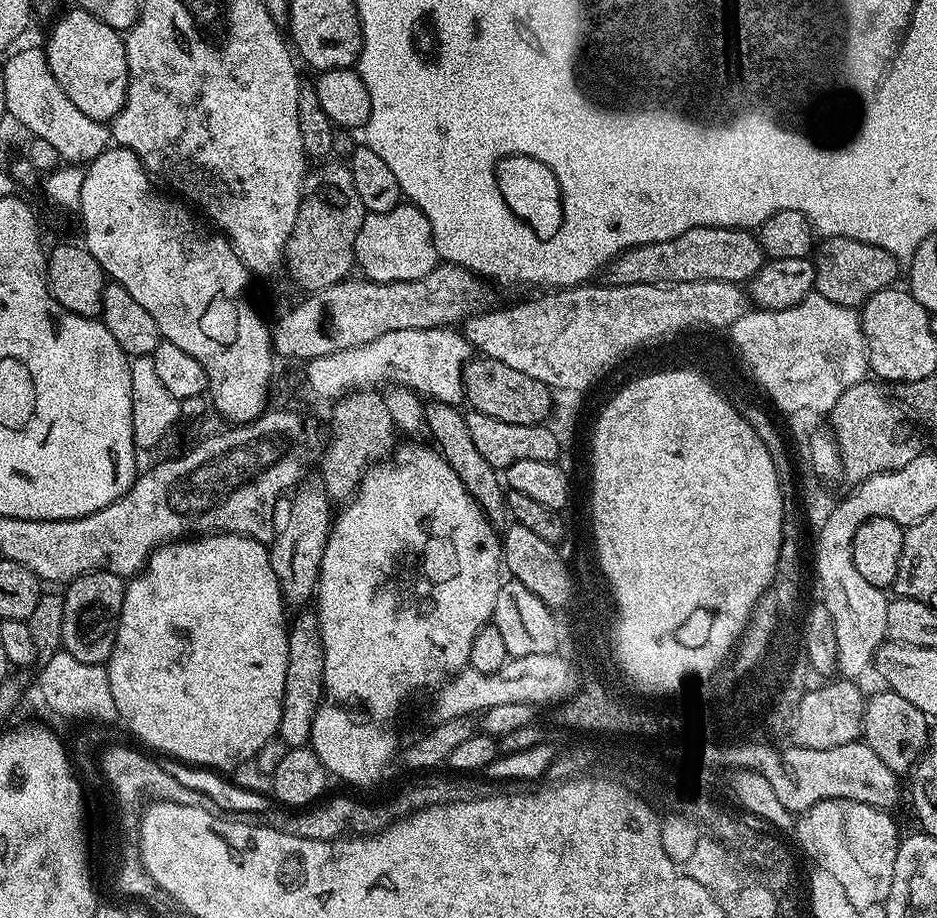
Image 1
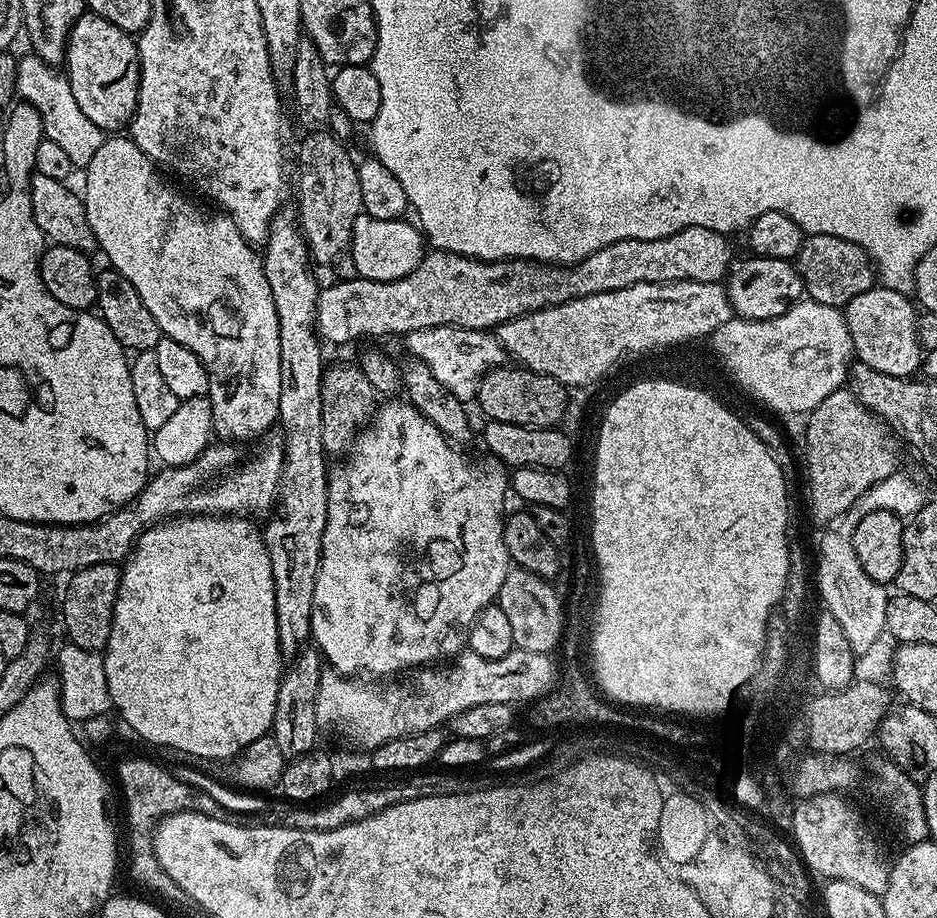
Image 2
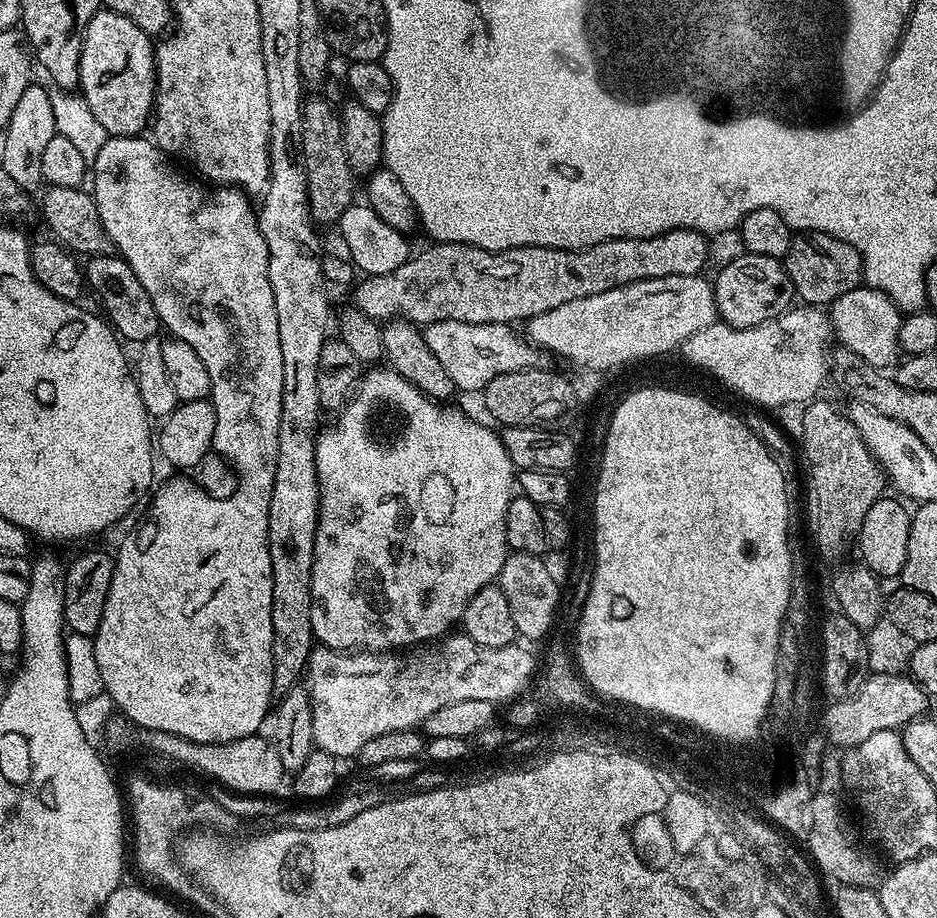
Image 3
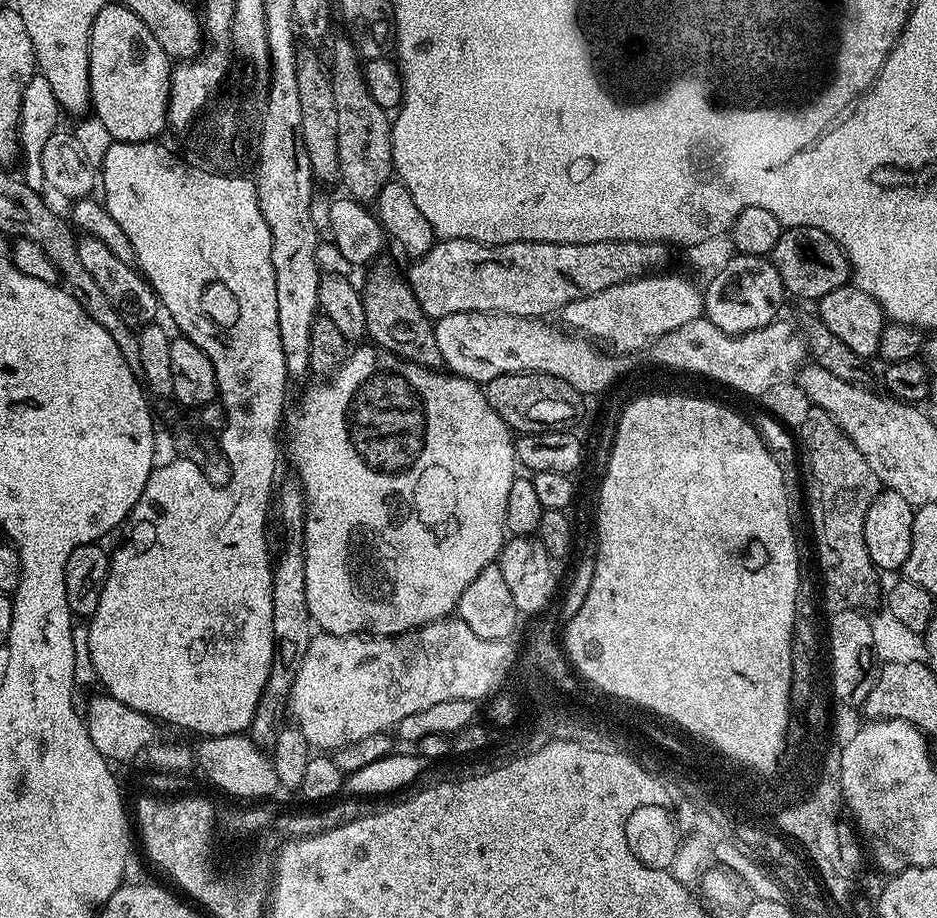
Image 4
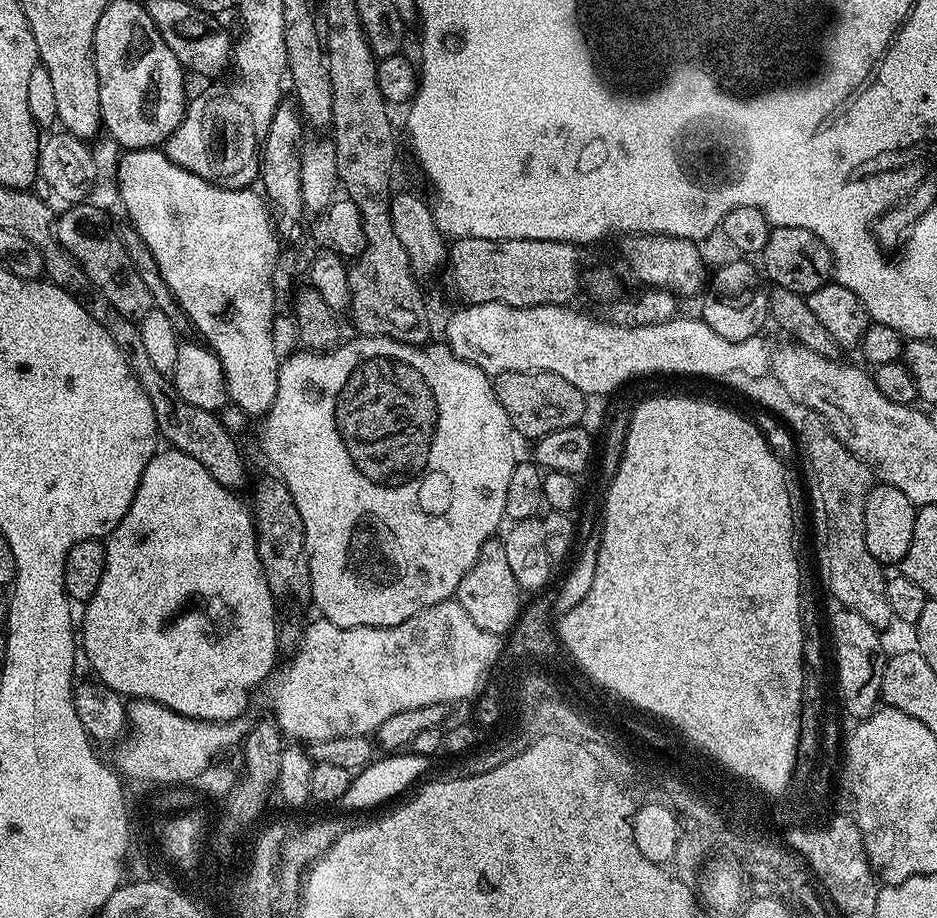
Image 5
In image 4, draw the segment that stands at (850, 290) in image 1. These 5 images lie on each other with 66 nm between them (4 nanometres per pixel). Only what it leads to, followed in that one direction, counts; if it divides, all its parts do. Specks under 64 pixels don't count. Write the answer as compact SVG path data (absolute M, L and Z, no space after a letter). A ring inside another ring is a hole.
M785 227L778 238L778 246L774 246L770 257L778 270L778 278L782 278L785 293L789 297L797 296L800 300L819 302L830 290L838 290L838 286L849 283L850 265L838 242L817 228Z

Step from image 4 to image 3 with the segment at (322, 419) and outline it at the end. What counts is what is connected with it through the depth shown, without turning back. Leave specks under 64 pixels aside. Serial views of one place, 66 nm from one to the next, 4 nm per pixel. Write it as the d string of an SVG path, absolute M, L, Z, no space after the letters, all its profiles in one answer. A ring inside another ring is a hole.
M372 366L372 367L369 367L369 368L368 368L368 369L367 369L367 371L365 371L365 372L364 372L364 373L363 373L363 375L361 375L361 377L360 377L360 379L359 379L359 381L358 381L358 383L357 383L357 385L356 385L356 387L355 387L355 389L354 389L354 391L353 391L353 392L352 392L352 393L351 393L351 396L350 396L350 399L349 399L349 400L348 400L348 401L347 401L347 403L345 403L345 405L344 405L344 407L343 407L343 408L341 408L341 409L339 409L339 412L338 412L338 415L337 415L337 416L340 416L340 417L338 417L338 418L337 418L337 420L336 420L336 424L332 424L332 425L330 425L330 426L329 426L329 428L328 428L328 429L326 429L326 430L325 430L325 432L324 432L324 429L323 429L323 431L321 431L321 432L320 432L320 433L319 433L319 435L317 435L317 438L316 438L316 477L317 477L317 478L318 478L318 482L319 482L319 483L320 483L320 521L319 521L319 522L318 522L318 526L317 526L317 527L316 527L316 537L315 537L315 538L314 538L314 566L313 566L313 567L312 567L312 609L311 609L311 610L310 610L310 622L311 622L311 623L312 623L312 635L313 635L313 637L315 637L315 639L316 639L316 640L317 640L317 641L319 641L319 643L320 643L320 644L321 644L321 645L323 645L323 647L326 647L326 648L339 648L339 649L341 649L341 650L363 650L363 651L365 651L365 652L391 652L391 651L393 651L393 650L407 650L407 649L409 649L409 648L411 648L411 647L413 647L413 646L416 646L416 645L419 645L419 644L420 644L420 643L421 643L421 642L436 642L436 641L439 641L439 640L440 640L440 639L441 639L441 637L443 637L443 636L444 636L444 635L445 635L445 634L448 634L448 633L451 633L451 632L452 632L452 631L453 631L453 628L452 628L452 624L456 624L456 625L459 625L459 624L460 624L460 623L461 623L461 621L463 621L463 619L464 619L464 611L465 611L465 610L466 610L466 606L467 606L467 605L468 605L468 603L469 603L469 602L470 602L470 598L474 598L474 594L478 594L478 590L482 590L482 589L483 589L483 588L485 588L485 587L486 587L486 586L487 586L487 585L488 585L488 584L491 584L491 583L493 583L493 581L495 581L495 580L496 580L496 579L497 579L497 577L499 577L499 575L500 575L500 571L501 571L501 570L502 570L502 566L503 566L503 565L504 565L504 563L505 563L505 562L506 562L506 558L507 558L507 557L508 557L508 556L509 556L509 555L510 555L510 549L509 549L509 547L508 547L508 543L507 543L507 542L506 542L506 510L507 510L507 509L508 509L508 507L509 507L509 506L510 506L510 502L511 502L511 501L512 501L512 498L513 498L513 495L514 495L514 469L513 469L513 466L512 466L512 463L511 463L511 462L510 462L510 454L506 454L506 448L505 448L505 446L504 446L504 444L503 444L503 442L502 442L502 441L501 441L501 440L500 440L500 432L499 432L499 431L496 431L496 430L494 430L494 432L491 432L491 430L490 430L490 429L488 429L488 428L487 428L487 426L486 426L486 425L484 425L484 424L479 424L479 422L478 422L478 421L476 421L476 420L471 420L471 418L470 418L470 417L468 417L468 416L467 416L467 414L466 414L466 413L464 413L464 412L459 412L459 410L458 410L458 409L456 409L456 408L443 408L443 407L444 407L444 406L445 406L445 405L444 405L444 404L443 404L443 403L440 403L440 402L437 402L437 401L435 401L435 400L433 400L433 399L432 399L432 397L430 397L430 396L428 396L428 395L427 395L427 394L425 394L425 392L423 392L423 391L422 391L422 390L418 390L418 389L417 389L417 388L416 388L416 387L415 387L415 386L413 386L413 384L412 384L412 383L410 383L410 381L408 381L408 380L407 380L407 379L406 379L406 378L402 378L402 377L401 377L401 376L400 376L400 375L398 375L398 373L397 373L397 372L395 372L395 370L393 370L393 369L392 369L392 368L391 368L391 367L388 367L388 366Z

